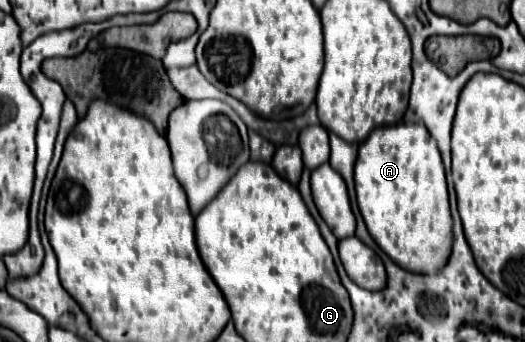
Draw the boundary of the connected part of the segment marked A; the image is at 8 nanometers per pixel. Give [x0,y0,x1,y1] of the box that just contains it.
[355,124,451,274]

